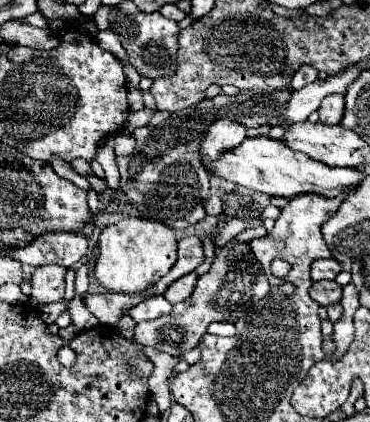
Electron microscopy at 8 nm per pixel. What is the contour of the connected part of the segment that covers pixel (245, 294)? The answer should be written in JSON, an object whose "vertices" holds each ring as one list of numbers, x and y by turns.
{"vertices":[[235,239,223,249,215,249,215,261,211,271,197,279,195,291,189,299,173,305,173,311,165,317,143,321,135,325,135,341,141,345,151,345,169,355,181,357,181,353,199,345,201,337,207,333,209,323,213,321,229,321,235,323,239,317,247,313,247,309,269,293,267,277,263,275,261,265,253,257,247,243,237,243]]}

